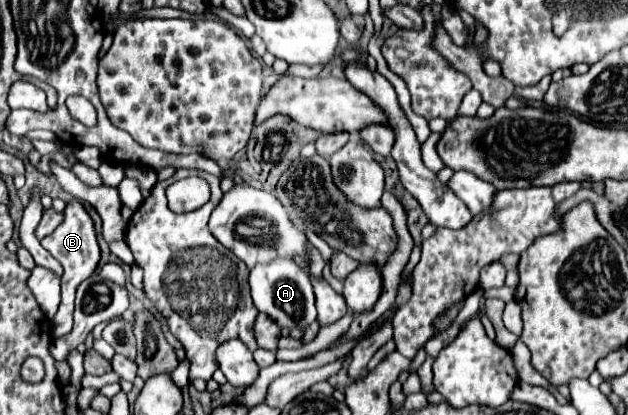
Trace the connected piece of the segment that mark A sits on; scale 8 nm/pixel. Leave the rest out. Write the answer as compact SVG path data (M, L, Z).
M281 258L281 260L273 260L273 264L267 264L267 266L257 264L257 268L251 270L249 284L251 284L253 304L257 306L257 310L267 314L283 330L291 332L293 328L299 328L305 332L307 326L317 318L315 292L313 292L309 274L293 260Z

